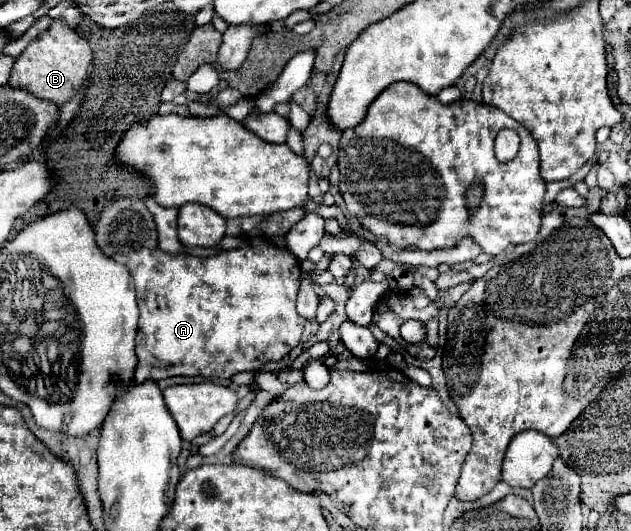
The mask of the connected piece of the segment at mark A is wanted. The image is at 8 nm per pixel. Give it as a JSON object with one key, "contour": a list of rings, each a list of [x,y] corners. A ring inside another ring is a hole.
{"contour":[[[246,238],[240,248],[226,250],[208,258],[186,254],[168,254],[160,248],[140,248],[128,254],[116,254],[116,260],[126,264],[132,272],[140,322],[136,336],[138,368],[134,380],[162,380],[170,376],[206,376],[232,378],[238,372],[256,372],[266,362],[282,360],[294,346],[298,346],[306,318],[296,312],[296,294],[300,286],[300,260],[278,248],[270,238]]]}

